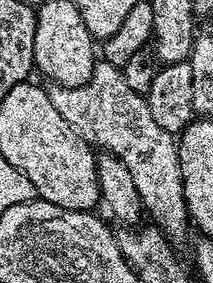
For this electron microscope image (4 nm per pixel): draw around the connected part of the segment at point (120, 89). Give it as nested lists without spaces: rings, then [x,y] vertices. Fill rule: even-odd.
[[[97,62],[93,65],[91,78],[83,86],[74,88],[59,88],[56,86],[48,89],[51,98],[51,106],[67,118],[67,126],[75,130],[94,149],[110,152],[127,166],[127,171],[131,173],[131,179],[135,181],[135,190],[139,190],[141,195],[141,207],[150,216],[152,223],[165,233],[170,242],[178,242],[191,232],[191,221],[189,211],[185,205],[185,194],[183,192],[183,182],[181,181],[181,163],[177,153],[178,137],[172,132],[163,130],[151,118],[148,99],[142,93],[131,90],[125,81],[125,73],[122,69],[116,68],[114,64]]]

